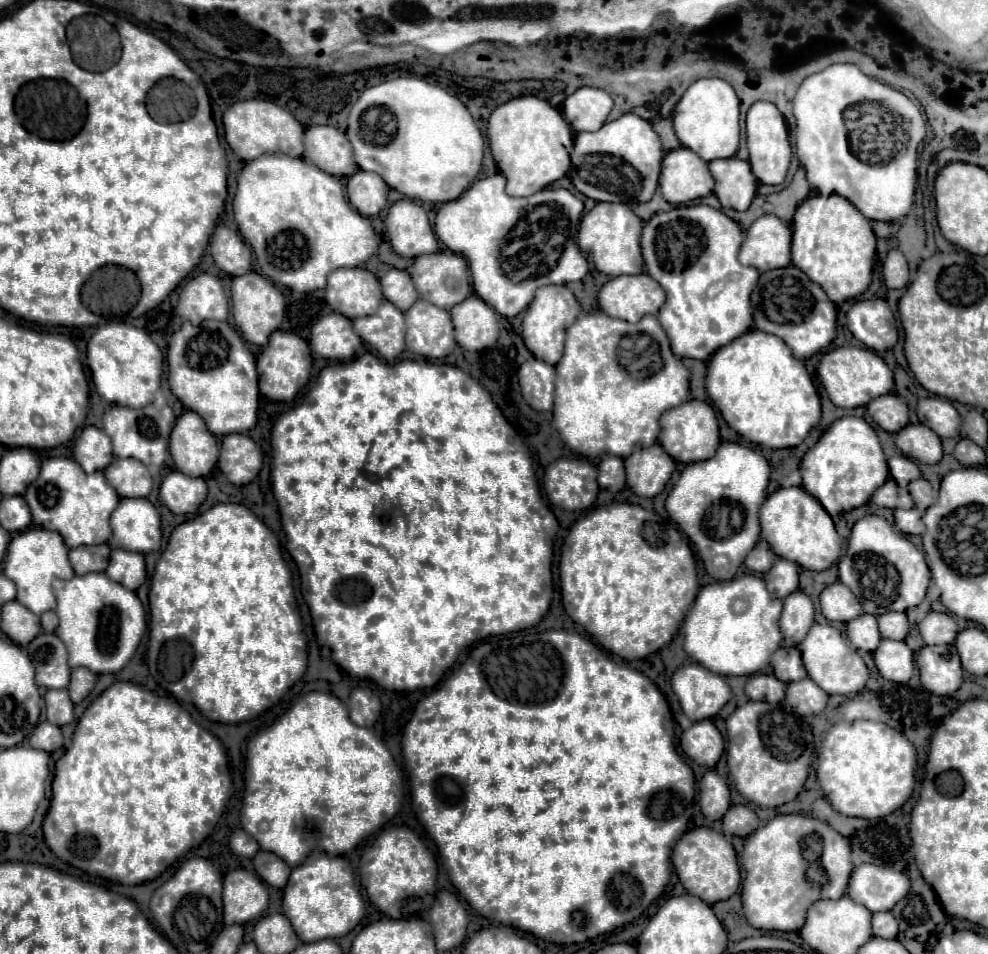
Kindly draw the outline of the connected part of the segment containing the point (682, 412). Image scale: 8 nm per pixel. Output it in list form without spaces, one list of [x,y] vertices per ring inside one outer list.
[[[690,399],[684,405],[678,405],[676,409],[668,409],[660,417],[660,437],[658,443],[664,447],[664,451],[674,459],[682,463],[694,463],[704,461],[716,453],[716,447],[720,445],[720,433],[718,433],[718,421],[714,415],[714,409],[706,401]]]

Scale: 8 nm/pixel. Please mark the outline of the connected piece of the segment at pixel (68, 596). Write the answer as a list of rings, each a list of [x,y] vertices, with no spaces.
[[[88,573],[82,577],[72,577],[68,581],[56,579],[52,589],[54,589],[54,595],[58,599],[56,613],[60,619],[56,635],[64,641],[64,645],[68,649],[70,667],[86,667],[92,673],[116,673],[116,671],[120,671],[136,653],[138,643],[146,631],[146,613],[144,613],[140,599],[136,597],[136,593],[110,581],[104,573]]]

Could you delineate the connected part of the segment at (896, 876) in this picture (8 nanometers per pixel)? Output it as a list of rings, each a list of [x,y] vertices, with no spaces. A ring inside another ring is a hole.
[[[862,863],[854,867],[846,895],[868,907],[872,913],[878,913],[890,911],[900,899],[908,895],[908,889],[910,881],[904,873]]]

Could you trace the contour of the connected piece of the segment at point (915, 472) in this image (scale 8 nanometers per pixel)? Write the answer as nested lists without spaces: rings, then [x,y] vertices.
[[[904,455],[890,457],[890,459],[888,459],[888,467],[890,467],[892,479],[894,479],[902,489],[906,489],[910,481],[920,479],[920,469],[918,469],[918,465],[916,465],[912,459],[904,457]]]

